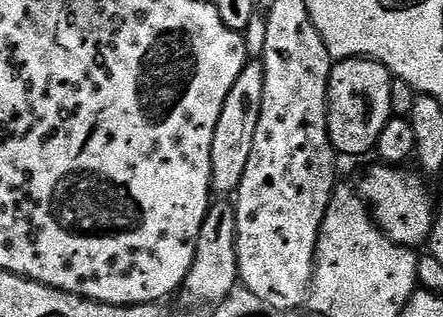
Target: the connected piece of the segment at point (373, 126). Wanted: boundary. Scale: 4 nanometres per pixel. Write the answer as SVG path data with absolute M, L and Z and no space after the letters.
M354 58L338 60L329 75L329 137L335 149L342 157L365 156L372 153L379 142L379 134L383 134L383 126L393 116L391 110L391 86L394 75L388 72L378 60Z

